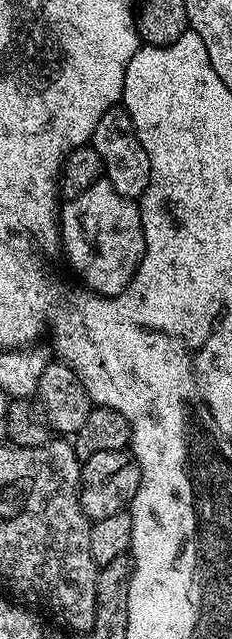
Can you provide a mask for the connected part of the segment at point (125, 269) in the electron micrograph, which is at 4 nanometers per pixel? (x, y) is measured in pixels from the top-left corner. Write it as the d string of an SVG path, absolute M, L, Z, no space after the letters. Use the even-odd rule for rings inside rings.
M107 177L97 178L95 183L86 188L81 195L73 195L69 203L59 208L61 218L61 238L63 254L75 261L86 271L86 279L93 287L95 294L100 297L121 295L132 283L140 262L144 256L144 229L140 220L140 208L133 200L127 199L114 187Z

